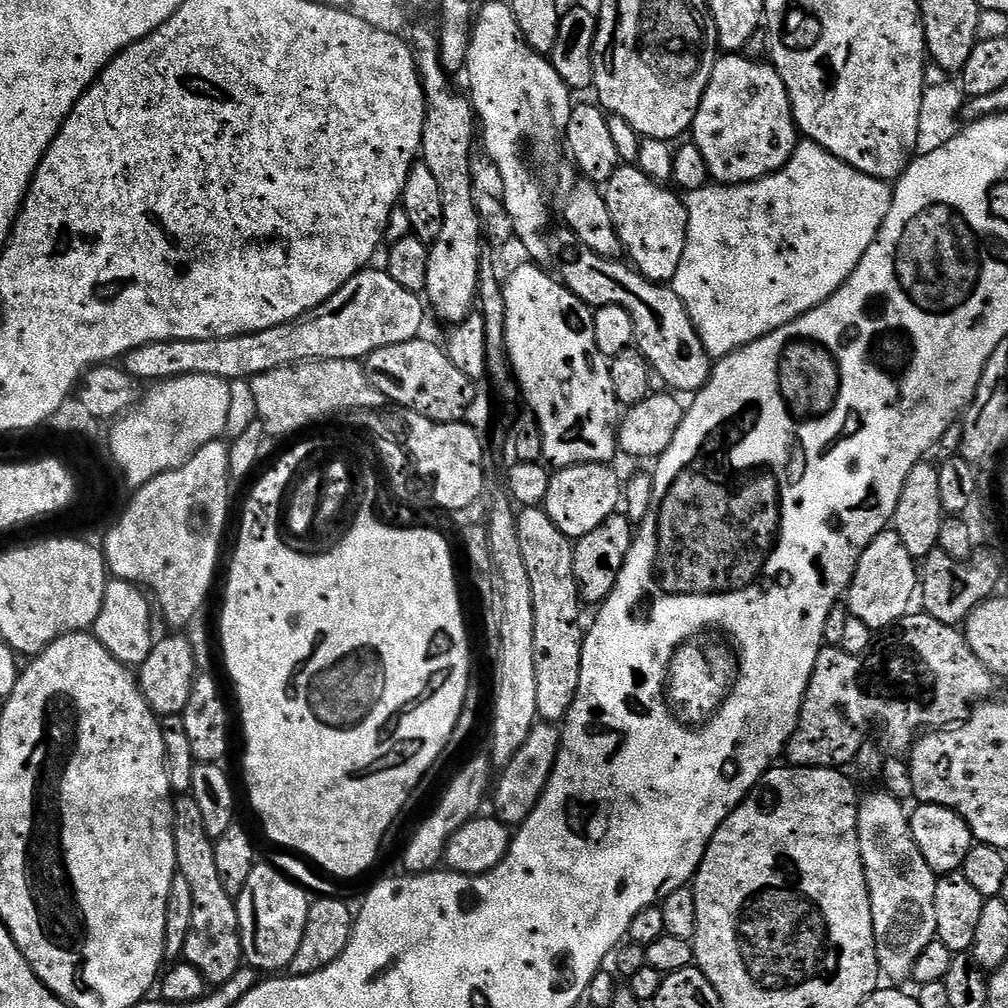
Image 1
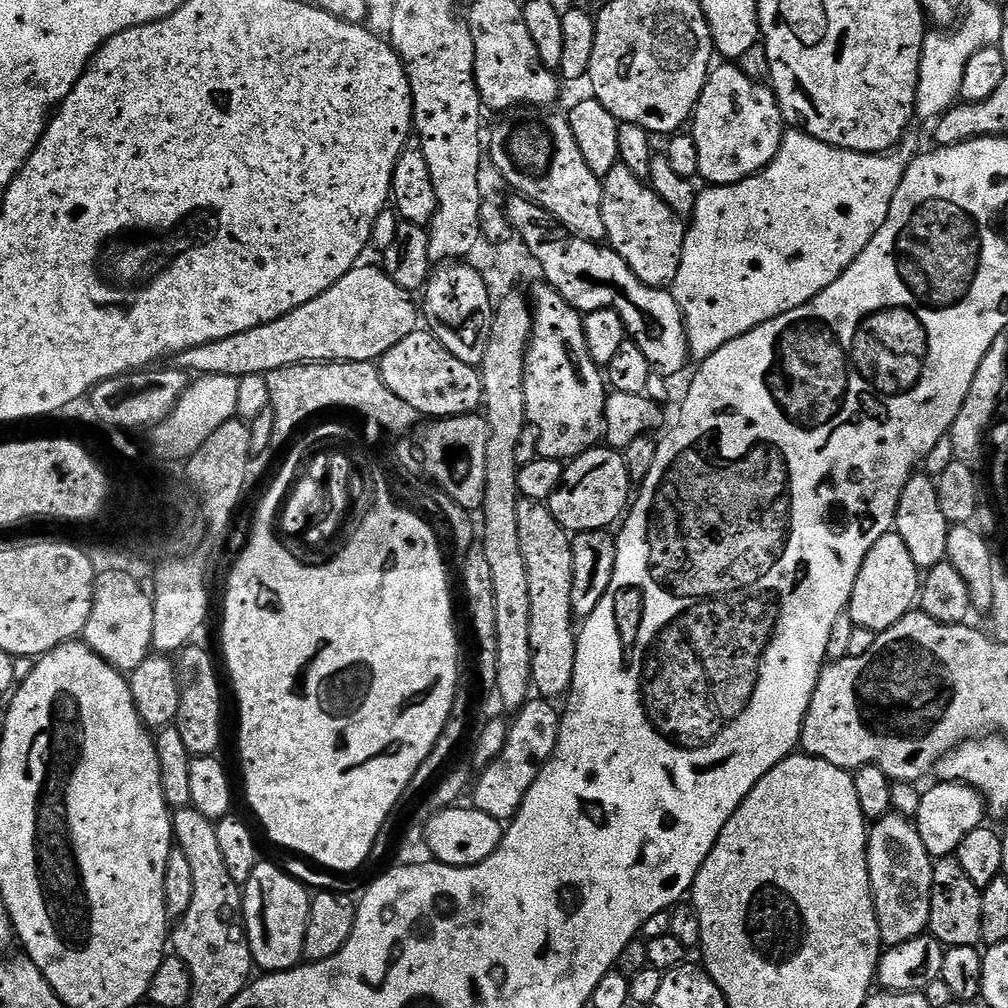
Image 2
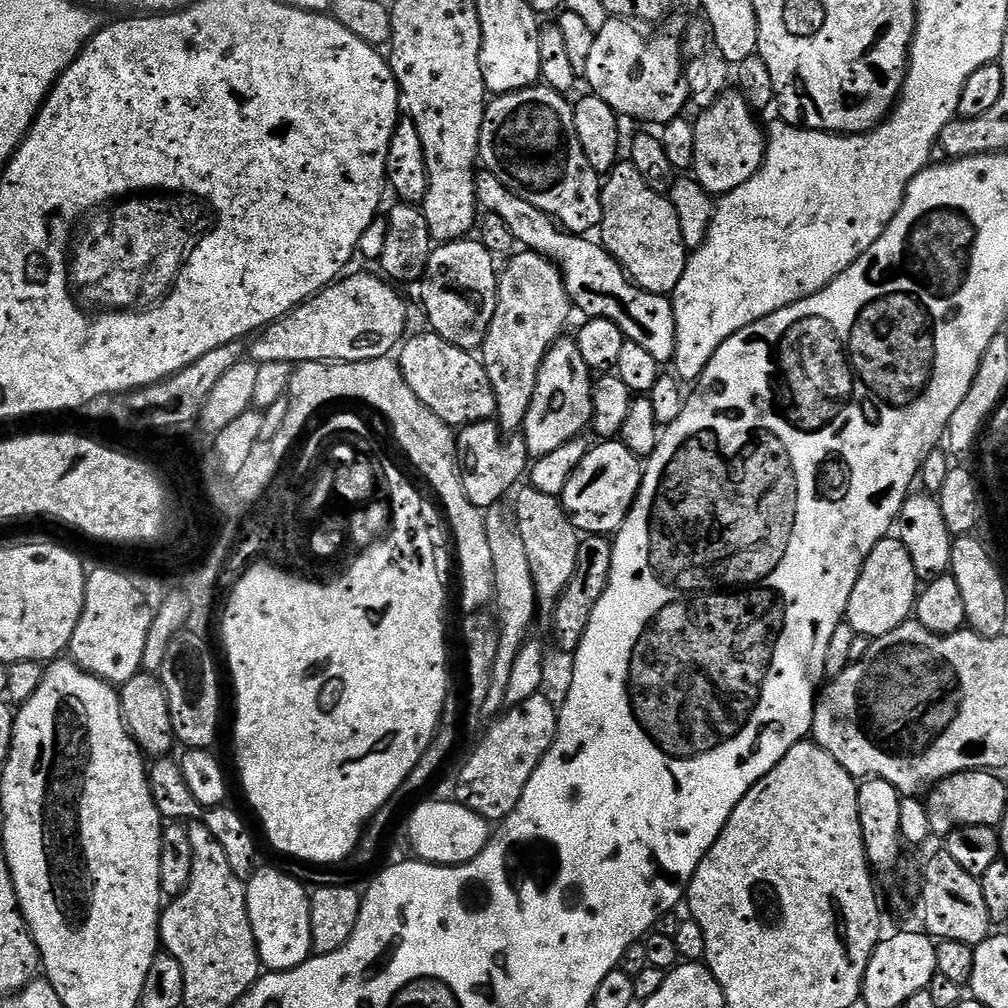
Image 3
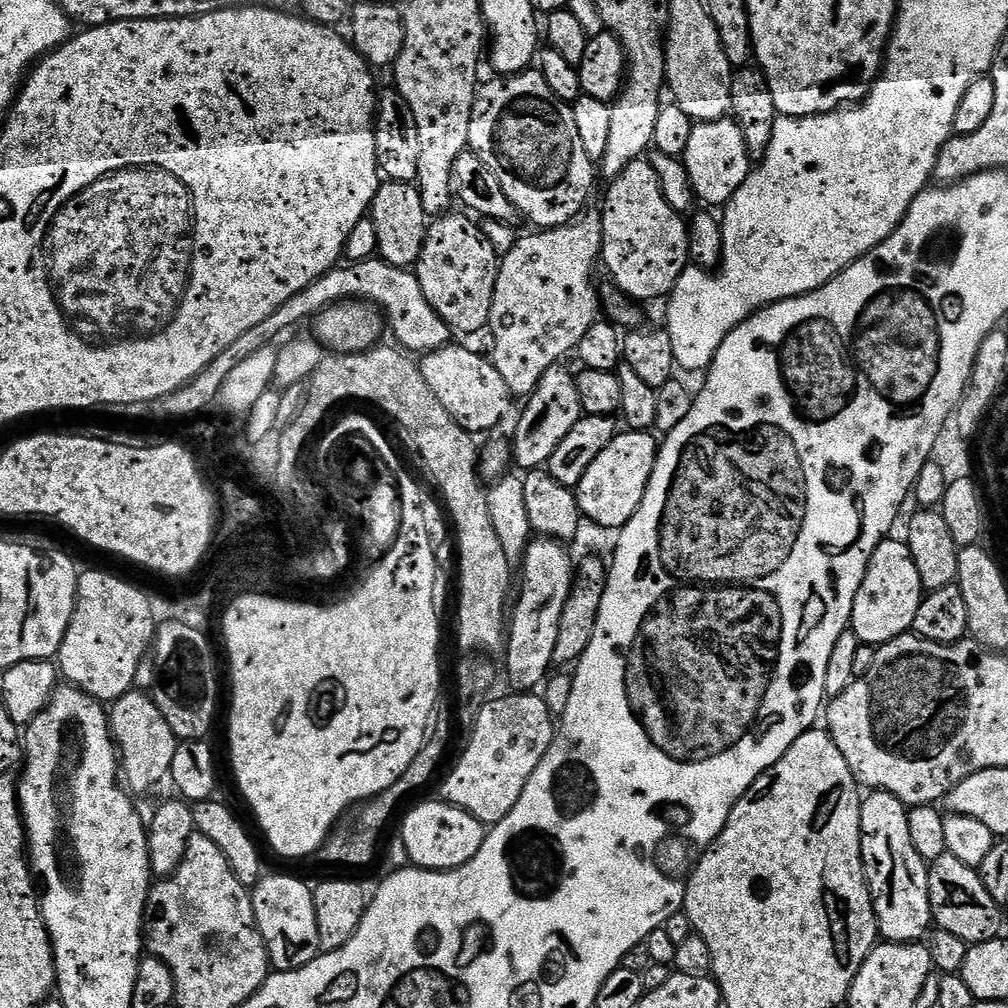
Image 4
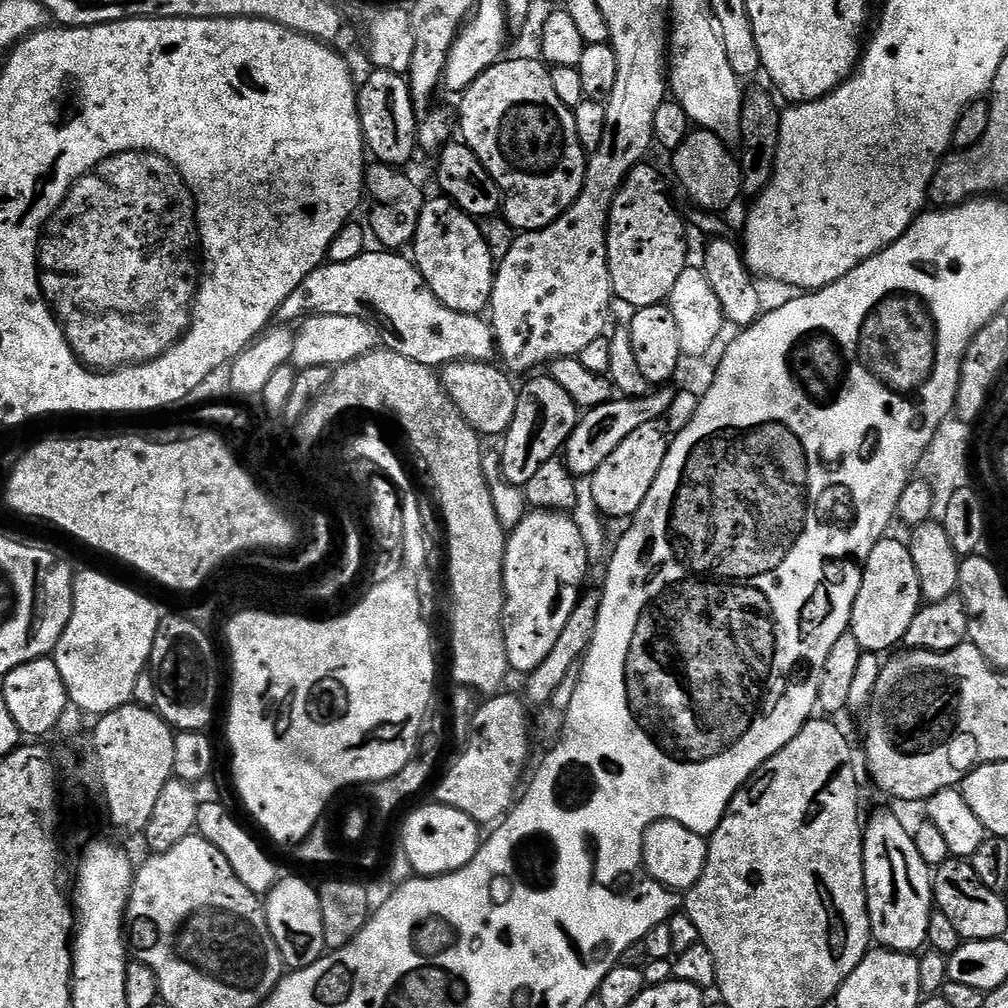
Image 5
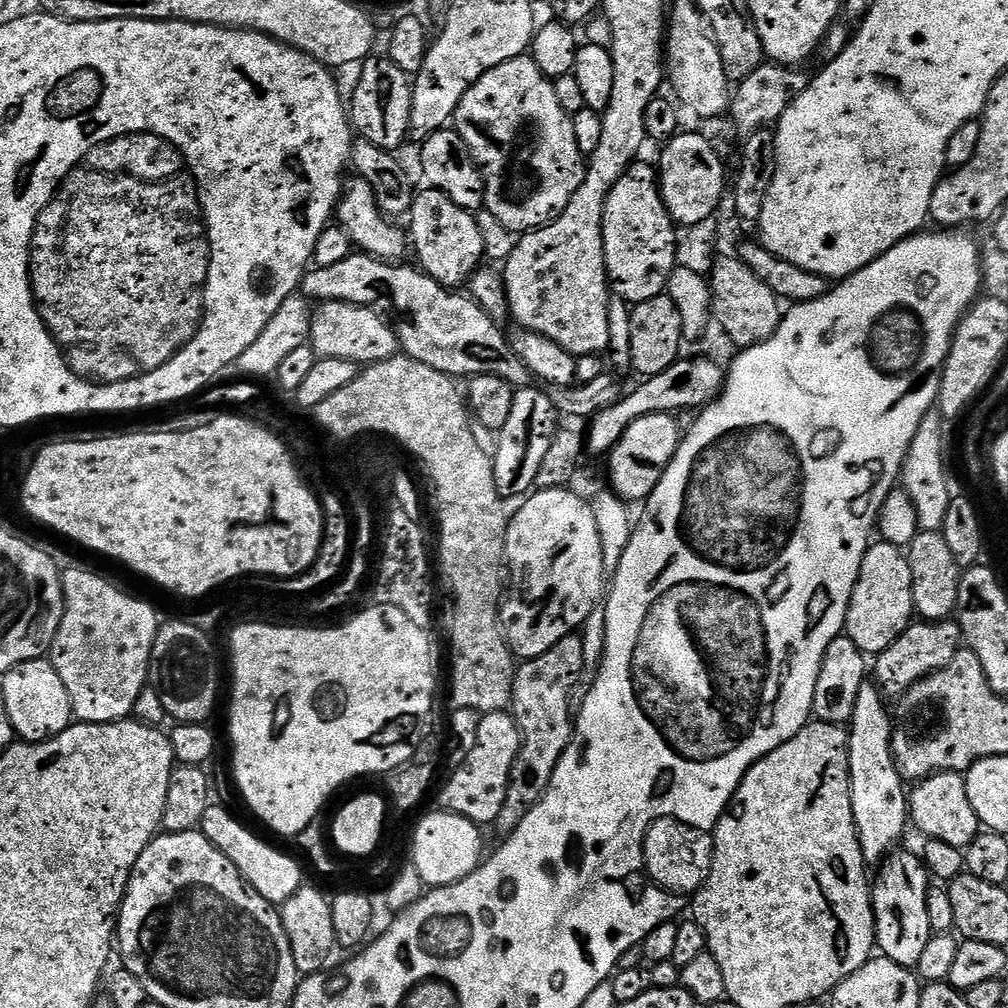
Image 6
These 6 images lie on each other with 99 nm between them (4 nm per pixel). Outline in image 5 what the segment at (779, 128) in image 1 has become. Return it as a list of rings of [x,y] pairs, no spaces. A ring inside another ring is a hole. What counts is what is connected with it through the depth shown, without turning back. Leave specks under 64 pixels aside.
[[[703,130],[689,131],[688,137],[672,153],[672,168],[676,171],[676,180],[684,187],[684,192],[689,196],[691,203],[697,208],[707,208],[708,211],[719,213],[720,208],[728,208],[736,199],[741,199],[740,191],[740,166],[737,157],[721,142],[719,137],[712,132]]]

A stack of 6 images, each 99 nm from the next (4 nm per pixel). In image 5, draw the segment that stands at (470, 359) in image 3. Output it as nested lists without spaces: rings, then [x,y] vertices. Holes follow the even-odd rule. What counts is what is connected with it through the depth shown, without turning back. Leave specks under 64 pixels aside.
[[[459,360],[443,365],[438,372],[442,386],[446,394],[450,394],[454,406],[458,406],[468,425],[484,438],[503,437],[514,422],[516,413],[517,385],[512,385],[513,377],[503,367],[495,368],[496,366],[492,362],[483,364],[472,360]]]

